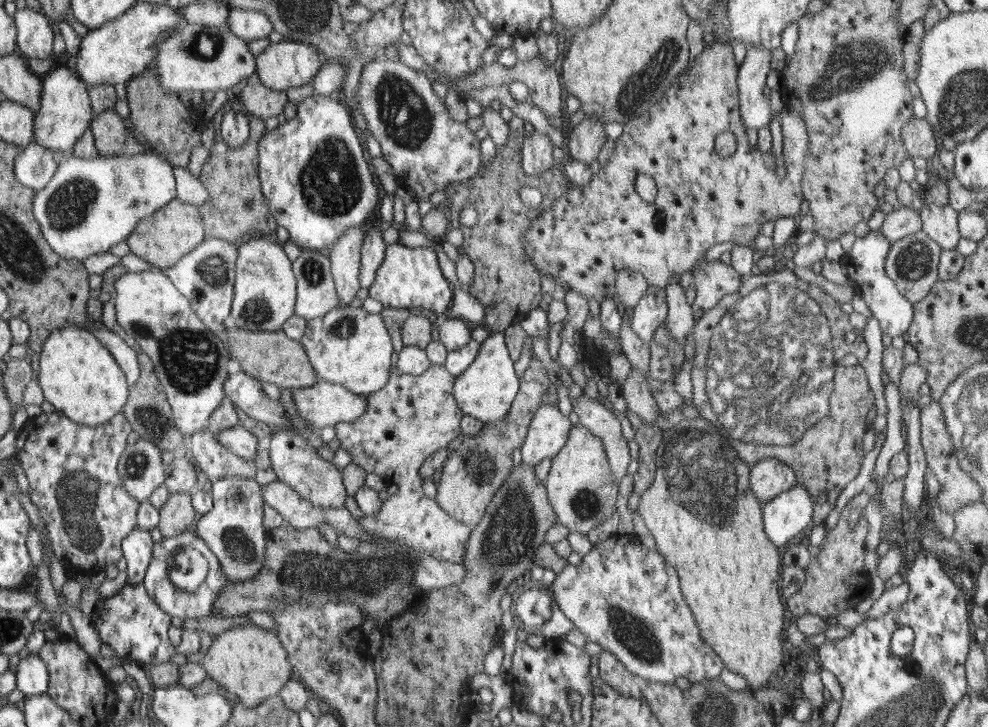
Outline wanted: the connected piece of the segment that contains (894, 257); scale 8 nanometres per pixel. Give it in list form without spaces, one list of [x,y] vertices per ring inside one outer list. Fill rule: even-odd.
[[[923,231],[912,236],[906,236],[896,243],[891,244],[890,252],[885,261],[887,276],[894,282],[898,291],[913,306],[921,302],[938,281],[938,266],[941,248],[931,240]]]

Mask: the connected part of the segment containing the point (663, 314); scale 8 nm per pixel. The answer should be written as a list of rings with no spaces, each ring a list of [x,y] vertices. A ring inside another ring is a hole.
[[[648,286],[644,297],[630,313],[632,330],[640,340],[650,344],[654,333],[667,320],[667,298],[665,290]]]

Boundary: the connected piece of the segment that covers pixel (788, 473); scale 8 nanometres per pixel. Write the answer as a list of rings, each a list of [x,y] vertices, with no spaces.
[[[774,456],[758,461],[751,470],[751,487],[760,505],[790,490],[797,483],[791,466],[782,463]]]

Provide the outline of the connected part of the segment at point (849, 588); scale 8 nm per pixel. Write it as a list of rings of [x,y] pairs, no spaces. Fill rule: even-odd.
[[[862,491],[854,496],[840,513],[838,523],[834,529],[829,530],[821,544],[821,552],[814,556],[805,568],[806,581],[796,593],[788,597],[787,605],[795,617],[812,613],[820,617],[836,617],[840,612],[855,608],[872,592],[872,583],[864,564],[866,534],[868,534],[868,521],[864,508],[871,500],[870,492]],[[858,508],[862,510],[862,517],[855,526],[852,526],[850,512]]]

